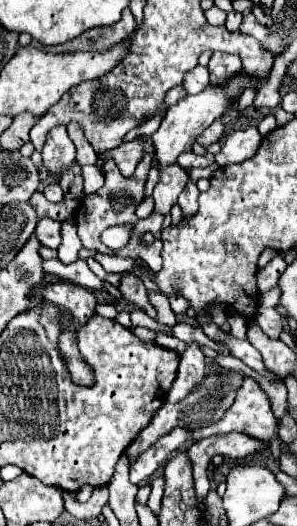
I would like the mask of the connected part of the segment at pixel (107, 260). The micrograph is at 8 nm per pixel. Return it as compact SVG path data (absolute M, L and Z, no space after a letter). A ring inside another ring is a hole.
M97 253L95 259L103 265L103 269L107 273L123 273L123 271L131 271L135 269L137 261L135 259L123 259L119 255L105 255L105 253Z

